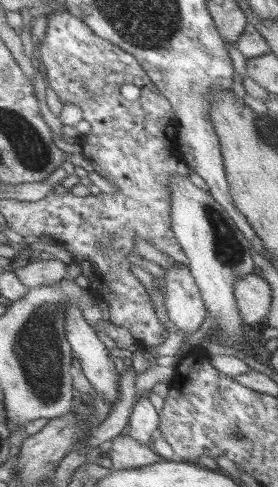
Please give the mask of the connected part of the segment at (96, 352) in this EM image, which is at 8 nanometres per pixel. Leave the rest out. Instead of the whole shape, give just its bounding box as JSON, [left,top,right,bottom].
[64,305,119,408]

